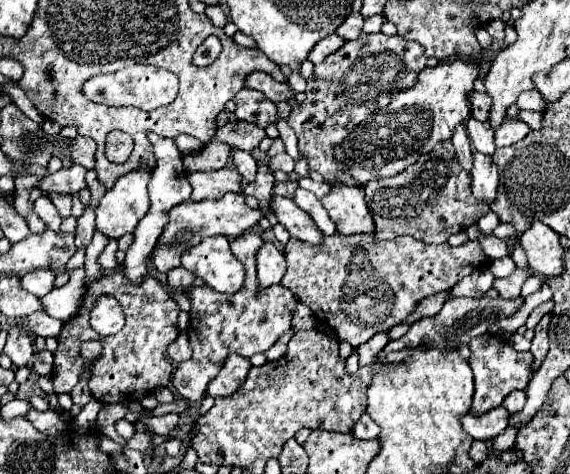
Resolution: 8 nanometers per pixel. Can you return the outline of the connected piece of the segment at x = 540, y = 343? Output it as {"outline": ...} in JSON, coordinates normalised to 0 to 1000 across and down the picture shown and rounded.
{"outline":[[[956,665],[956,669],[946,677],[946,686],[939,690],[939,711],[935,711],[935,719],[932,719],[932,749],[935,749],[932,770],[935,770],[939,783],[946,778],[946,770],[953,766],[953,757],[956,757],[956,749],[960,749],[960,686],[963,686],[963,669],[967,669],[967,665]]]}

